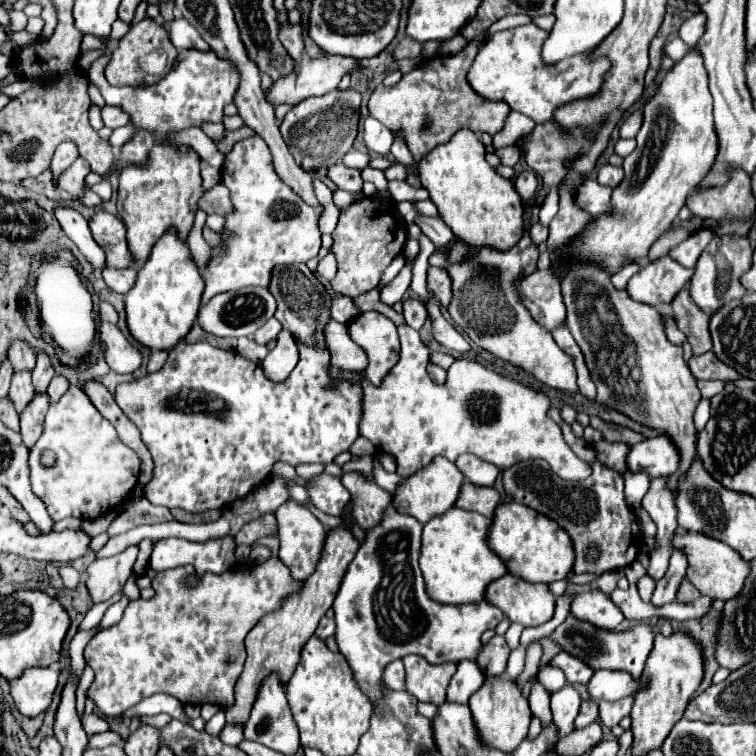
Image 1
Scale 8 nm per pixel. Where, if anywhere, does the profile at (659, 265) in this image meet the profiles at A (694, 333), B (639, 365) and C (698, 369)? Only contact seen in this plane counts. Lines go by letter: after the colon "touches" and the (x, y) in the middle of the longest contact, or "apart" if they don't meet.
A: touches (677, 293)
B: touches (638, 300)
C: apart

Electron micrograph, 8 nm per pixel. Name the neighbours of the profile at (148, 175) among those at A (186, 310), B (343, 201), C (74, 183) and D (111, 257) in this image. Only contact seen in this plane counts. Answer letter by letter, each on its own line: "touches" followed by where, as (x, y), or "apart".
A: touches (158, 239)
B: apart
C: apart
D: touches (126, 239)

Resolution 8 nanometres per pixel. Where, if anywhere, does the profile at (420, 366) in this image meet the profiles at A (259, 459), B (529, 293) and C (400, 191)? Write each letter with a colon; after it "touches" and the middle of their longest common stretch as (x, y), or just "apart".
A: touches (362, 407)
B: apart
C: apart

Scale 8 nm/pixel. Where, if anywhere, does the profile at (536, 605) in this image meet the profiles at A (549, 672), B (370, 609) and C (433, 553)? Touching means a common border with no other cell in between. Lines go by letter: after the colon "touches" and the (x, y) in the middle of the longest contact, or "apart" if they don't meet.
A: apart
B: touches (496, 606)
C: touches (492, 581)

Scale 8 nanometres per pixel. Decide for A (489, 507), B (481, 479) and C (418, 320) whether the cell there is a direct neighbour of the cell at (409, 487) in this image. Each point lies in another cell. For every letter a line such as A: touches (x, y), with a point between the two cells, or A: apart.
A: touches (459, 494)
B: touches (460, 471)
C: apart

